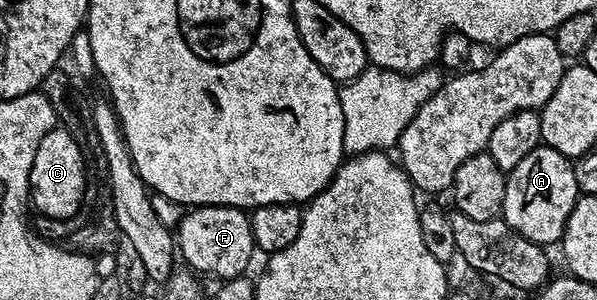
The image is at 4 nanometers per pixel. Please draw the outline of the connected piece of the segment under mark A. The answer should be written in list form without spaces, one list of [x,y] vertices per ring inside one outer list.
[[[542,144],[531,152],[527,152],[527,156],[523,156],[523,160],[519,160],[519,164],[515,164],[515,168],[508,171],[501,217],[507,224],[511,224],[511,228],[515,228],[515,232],[519,232],[527,240],[549,248],[552,247],[552,242],[553,245],[560,243],[561,237],[565,234],[567,220],[571,216],[571,208],[575,208],[578,197],[579,191],[575,184],[573,162],[559,152],[555,152],[555,148]]]

